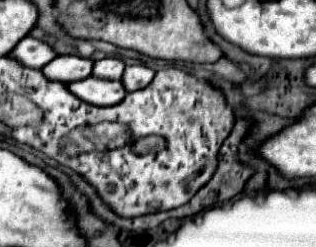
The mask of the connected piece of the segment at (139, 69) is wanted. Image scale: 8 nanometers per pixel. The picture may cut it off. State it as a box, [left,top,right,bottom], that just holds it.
[123,65,155,91]

